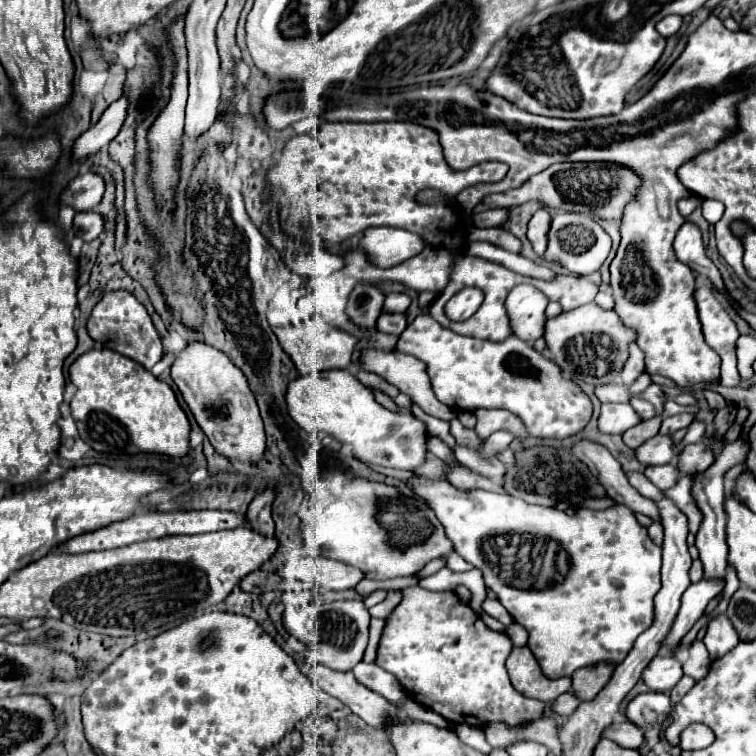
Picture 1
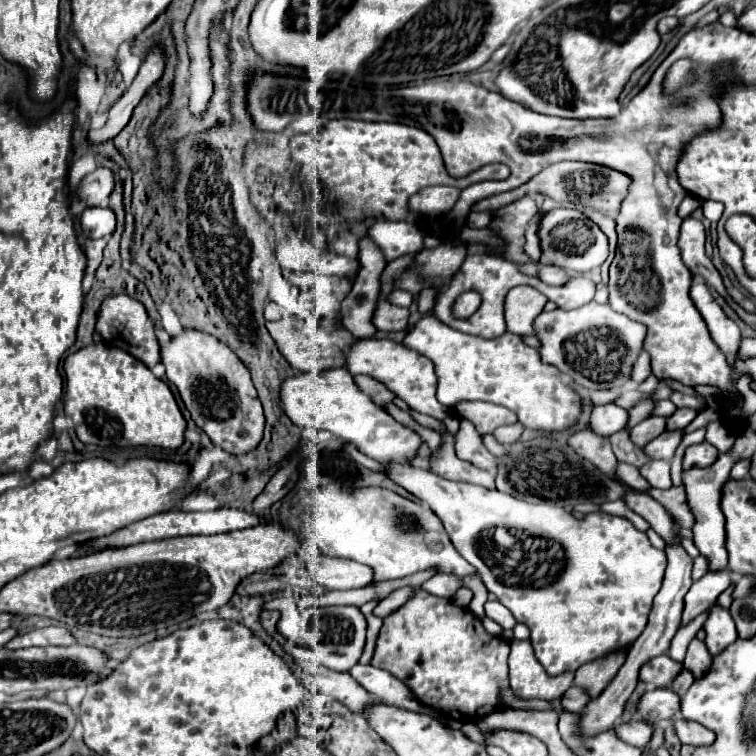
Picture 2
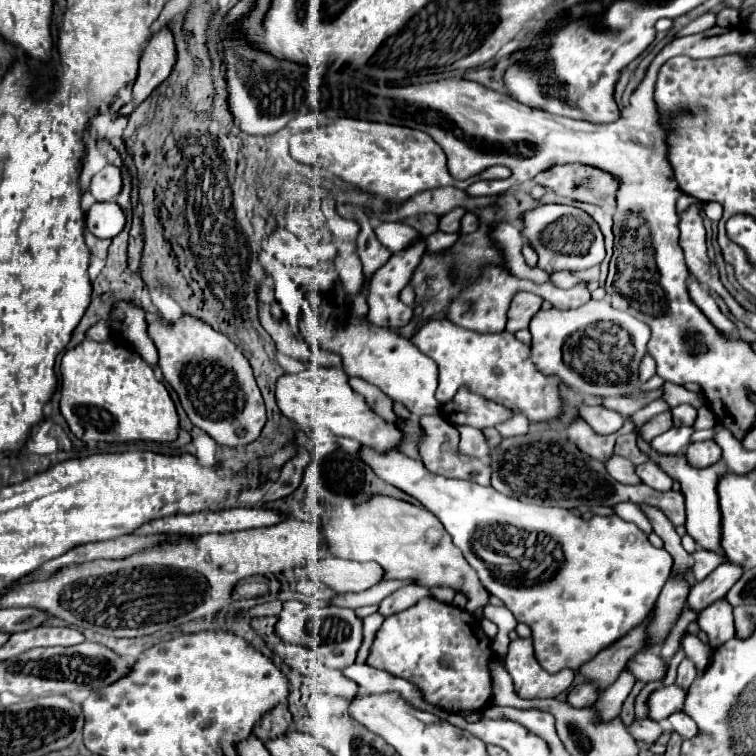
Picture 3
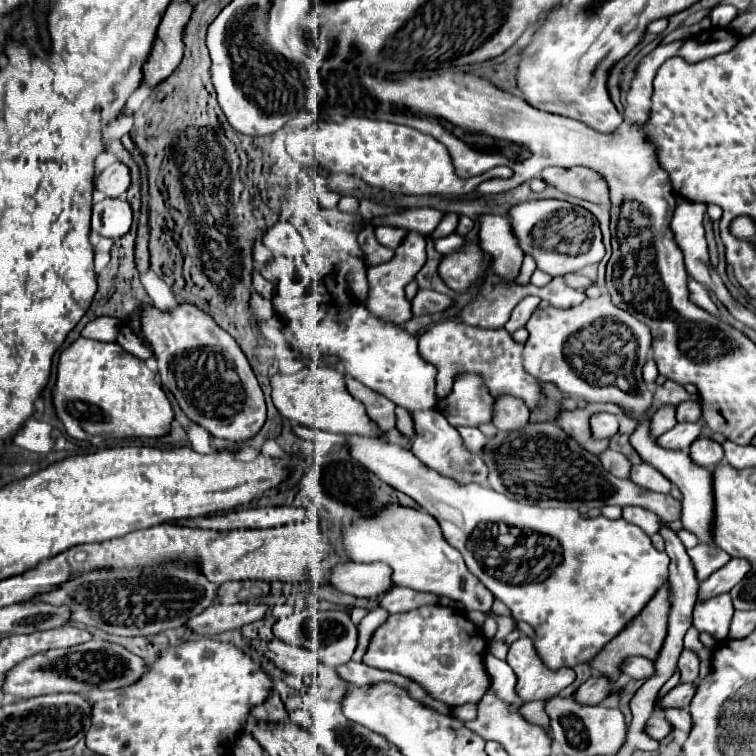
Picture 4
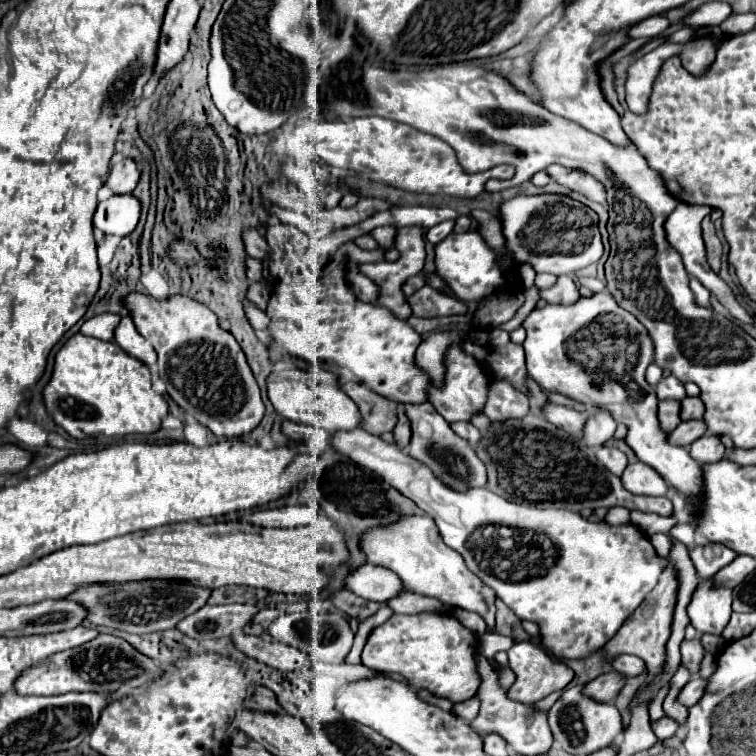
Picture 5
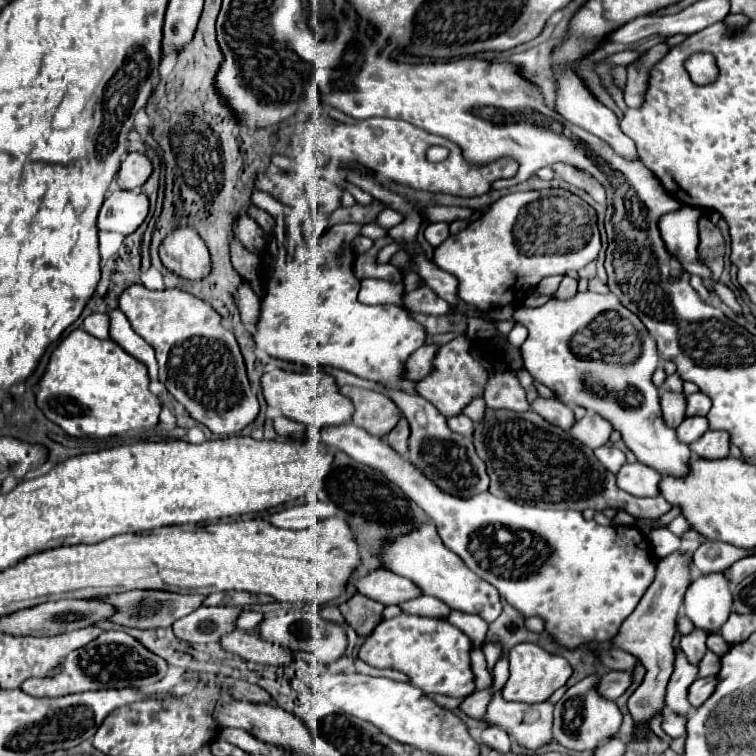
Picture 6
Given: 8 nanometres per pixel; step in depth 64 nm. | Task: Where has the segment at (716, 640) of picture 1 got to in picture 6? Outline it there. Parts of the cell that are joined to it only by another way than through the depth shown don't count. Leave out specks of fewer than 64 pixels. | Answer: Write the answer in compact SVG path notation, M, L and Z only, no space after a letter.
M724 574L698 576L686 590L682 612L696 628L716 632L732 612L732 594Z

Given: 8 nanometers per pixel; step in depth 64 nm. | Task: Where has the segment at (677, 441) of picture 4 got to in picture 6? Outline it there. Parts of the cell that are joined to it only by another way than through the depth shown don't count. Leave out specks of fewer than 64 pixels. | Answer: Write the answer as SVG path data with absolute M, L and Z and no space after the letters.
M702 416L684 418L684 422L676 428L676 436L678 436L680 442L684 442L684 444L696 442L704 432L708 432L708 420L702 418Z

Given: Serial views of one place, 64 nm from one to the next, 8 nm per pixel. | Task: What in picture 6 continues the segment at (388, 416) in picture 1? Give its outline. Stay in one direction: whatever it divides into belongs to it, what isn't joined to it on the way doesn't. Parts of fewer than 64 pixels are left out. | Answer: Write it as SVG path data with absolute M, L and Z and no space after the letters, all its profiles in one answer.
M272 370L262 376L262 392L268 406L282 410L282 414L294 422L302 422L308 426L342 426L352 418L352 400L342 396L336 380L330 374L322 372L288 372L288 370Z

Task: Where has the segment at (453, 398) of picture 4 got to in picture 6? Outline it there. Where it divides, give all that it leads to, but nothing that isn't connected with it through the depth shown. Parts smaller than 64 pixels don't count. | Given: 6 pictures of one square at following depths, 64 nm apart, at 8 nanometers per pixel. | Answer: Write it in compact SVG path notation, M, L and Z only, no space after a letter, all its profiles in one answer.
M458 336L452 342L440 346L440 350L436 354L436 360L434 360L434 366L436 366L434 372L430 376L426 376L424 380L420 380L416 390L422 398L432 402L444 418L460 416L462 410L474 398L484 394L484 386L488 382L488 370L480 362L476 362L476 358L472 358L470 340L466 336Z

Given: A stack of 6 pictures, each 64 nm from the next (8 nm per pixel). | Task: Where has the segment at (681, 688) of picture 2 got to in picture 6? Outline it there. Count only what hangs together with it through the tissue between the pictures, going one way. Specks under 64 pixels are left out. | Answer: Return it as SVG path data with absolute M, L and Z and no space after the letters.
M694 630L692 634L682 636L682 640L680 640L680 648L684 650L688 662L692 662L694 666L698 666L700 658L702 658L704 652L706 652L706 644L704 644L706 638L708 638L708 632L704 632L704 630Z

